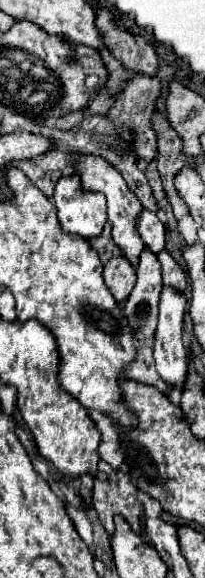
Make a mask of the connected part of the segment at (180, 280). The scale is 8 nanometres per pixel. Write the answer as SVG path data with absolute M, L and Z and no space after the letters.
M161 251L157 257L159 257L161 267L163 267L163 283L175 287L177 291L185 291L185 287L187 287L187 275L181 269L181 265L167 251Z

